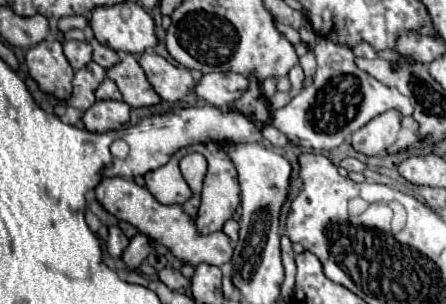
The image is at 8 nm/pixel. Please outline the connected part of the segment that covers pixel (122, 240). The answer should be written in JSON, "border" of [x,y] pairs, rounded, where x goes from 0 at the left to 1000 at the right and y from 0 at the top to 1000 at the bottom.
{"border":[[[247,743],[247,750],[242,750],[242,763],[247,763],[242,796],[238,796],[242,836],[247,836],[247,842],[256,842],[256,849],[265,849],[265,842],[274,836],[274,822],[287,809],[287,796],[291,796],[291,789],[274,770],[274,757],[269,757],[265,743]]]}

